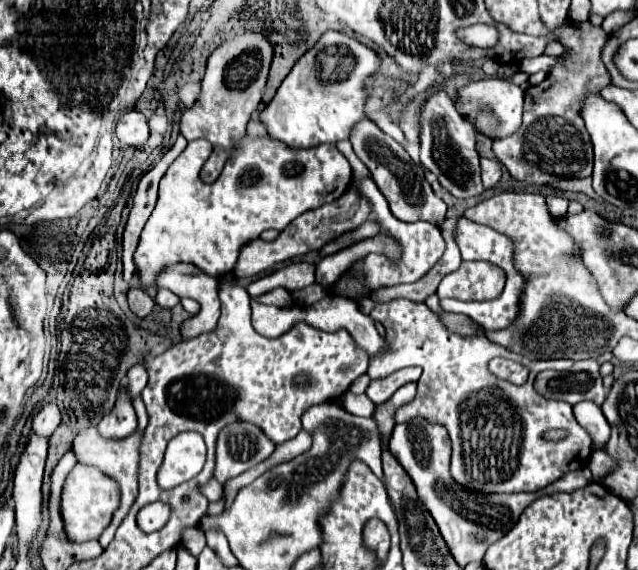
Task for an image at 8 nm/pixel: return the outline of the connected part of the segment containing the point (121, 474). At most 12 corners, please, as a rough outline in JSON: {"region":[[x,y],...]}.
{"region":[[96,427],[74,439],[78,463],[98,467],[120,489],[100,543],[108,547],[138,494],[140,437],[102,439]]}

